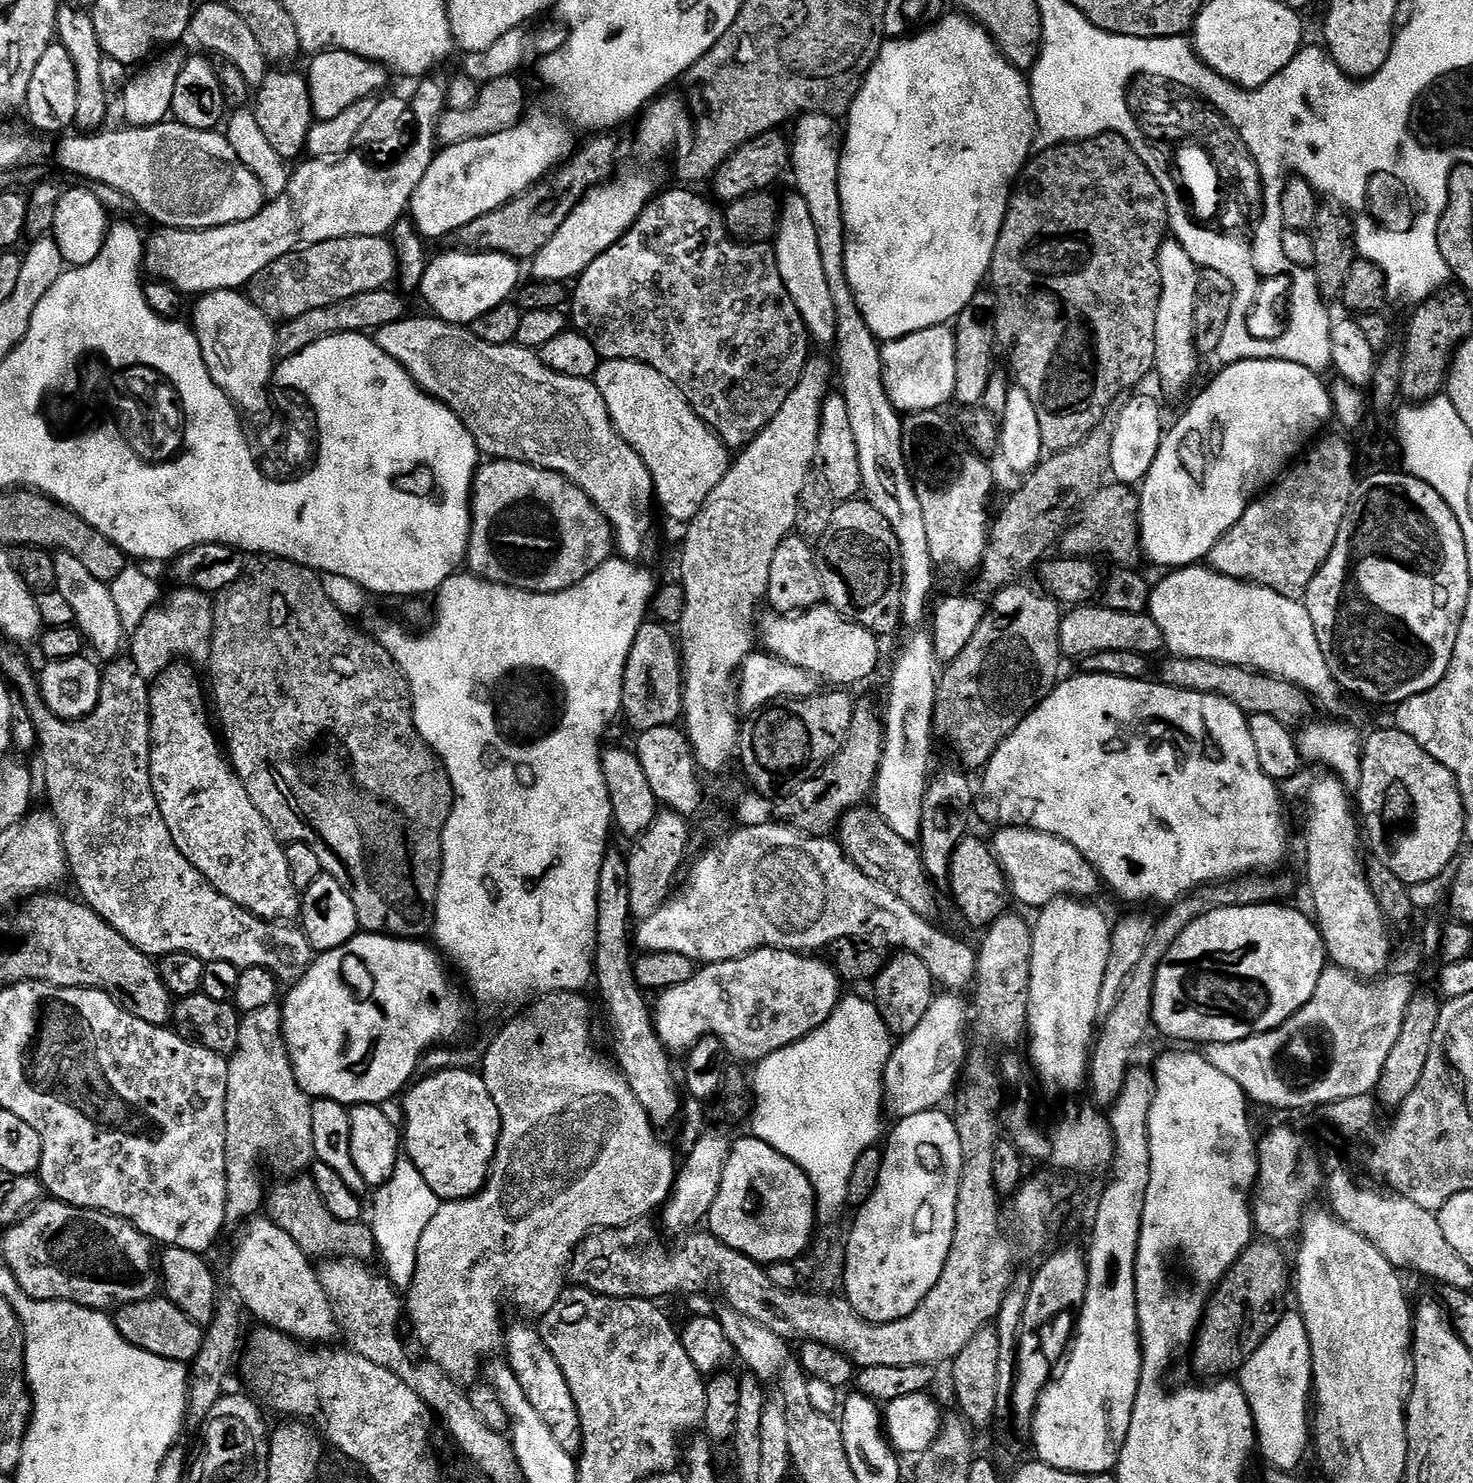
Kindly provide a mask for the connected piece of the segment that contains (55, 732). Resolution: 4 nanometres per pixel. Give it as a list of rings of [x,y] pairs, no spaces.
[[[116,658],[111,661],[112,664],[107,669],[103,669],[100,678],[100,696],[97,698],[95,708],[88,716],[83,716],[80,720],[61,720],[59,716],[52,715],[47,708],[37,706],[32,712],[32,728],[36,731],[36,740],[40,743],[40,768],[44,771],[44,792],[48,795],[47,807],[50,809],[50,815],[56,820],[56,825],[60,828],[60,841],[64,844],[64,856],[68,859],[68,870],[71,880],[73,879],[79,892],[81,901],[93,909],[112,929],[122,934],[130,944],[138,948],[140,952],[156,958],[156,946],[148,946],[152,942],[152,936],[140,934],[140,932],[150,932],[144,924],[132,924],[130,922],[130,870],[136,862],[139,855],[139,826],[145,827],[158,825],[161,822],[160,810],[156,807],[156,795],[152,792],[152,779],[148,773],[148,750],[150,747],[150,721],[148,718],[148,693],[146,691],[145,679],[141,678],[136,672],[136,667],[131,659],[120,660]]]

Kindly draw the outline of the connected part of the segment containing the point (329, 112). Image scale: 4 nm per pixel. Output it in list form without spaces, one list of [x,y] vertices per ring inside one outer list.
[[[325,50],[311,57],[312,65],[306,71],[308,84],[308,102],[311,113],[317,121],[337,118],[348,107],[360,99],[366,99],[376,94],[379,88],[384,88],[390,79],[390,73],[382,64],[373,64],[361,56],[349,52]]]

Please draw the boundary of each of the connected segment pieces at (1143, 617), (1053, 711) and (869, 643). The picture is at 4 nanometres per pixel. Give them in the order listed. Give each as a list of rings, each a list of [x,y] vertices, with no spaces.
[[[1076,606],[1063,617],[1058,625],[1058,644],[1068,656],[1083,658],[1096,652],[1148,652],[1161,651],[1162,637],[1158,626],[1147,614],[1116,612],[1111,606],[1092,608]]]
[[[1079,674],[1073,680],[1064,680],[1048,697],[1041,699],[1039,703],[1033,707],[1032,711],[1020,721],[1012,732],[1005,736],[995,749],[993,749],[990,756],[987,757],[986,763],[988,765],[984,768],[984,773],[980,776],[980,793],[976,796],[976,812],[988,824],[1001,824],[1001,829],[1008,830],[1031,830],[1033,832],[1042,832],[1045,837],[1064,840],[1068,846],[1077,852],[1098,875],[1104,879],[1104,884],[1117,896],[1120,900],[1125,900],[1128,904],[1166,904],[1165,906],[1172,906],[1184,899],[1189,892],[1196,888],[1202,888],[1217,882],[1227,882],[1233,878],[1243,878],[1249,874],[1259,873],[1261,870],[1268,870],[1264,868],[1276,868],[1284,860],[1284,824],[1280,821],[1280,796],[1276,793],[1278,788],[1277,781],[1270,779],[1258,770],[1251,770],[1247,772],[1244,769],[1244,752],[1246,756],[1247,743],[1247,725],[1245,713],[1241,712],[1238,706],[1234,706],[1228,700],[1223,700],[1221,696],[1207,696],[1201,692],[1187,692],[1186,690],[1178,690],[1177,688],[1170,688],[1167,684],[1153,682],[1147,684],[1147,679],[1141,678],[1138,680],[1127,680],[1126,678],[1118,678],[1117,676],[1094,676],[1091,674]]]
[[[817,606],[809,608],[799,614],[767,614],[760,620],[760,632],[758,628],[758,640],[762,643],[763,651],[769,656],[777,656],[782,662],[790,662],[790,666],[798,666],[808,673],[809,677],[817,681],[825,680],[828,686],[848,686],[844,684],[856,684],[864,680],[876,668],[881,641],[875,632],[863,628],[860,624],[853,624],[845,620],[830,606]]]

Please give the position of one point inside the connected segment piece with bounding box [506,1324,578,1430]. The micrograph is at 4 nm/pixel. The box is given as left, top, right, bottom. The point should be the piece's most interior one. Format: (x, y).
(540, 1377)

